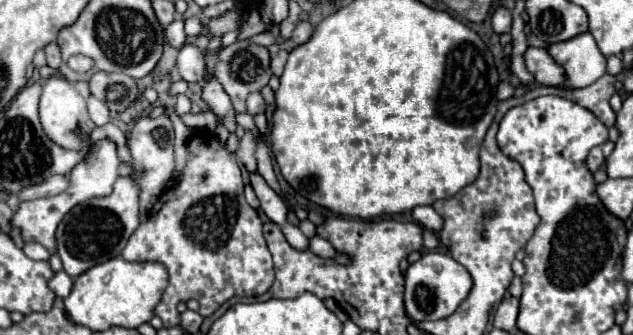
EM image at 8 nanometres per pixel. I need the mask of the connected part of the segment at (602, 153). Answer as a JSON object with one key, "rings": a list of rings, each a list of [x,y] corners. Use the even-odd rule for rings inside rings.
{"rings":[[[606,141],[604,145],[600,145],[600,147],[592,149],[592,151],[590,151],[590,155],[588,155],[588,159],[586,159],[588,169],[590,169],[592,173],[596,173],[596,171],[600,169],[600,165],[602,165],[604,157],[608,157],[608,153],[612,153],[612,149],[614,149],[614,143],[610,143],[610,141]]]}

